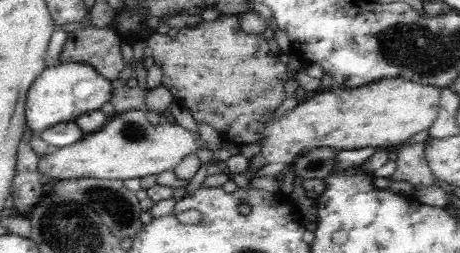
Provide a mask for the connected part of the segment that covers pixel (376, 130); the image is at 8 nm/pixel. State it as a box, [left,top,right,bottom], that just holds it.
[262,78,443,164]

